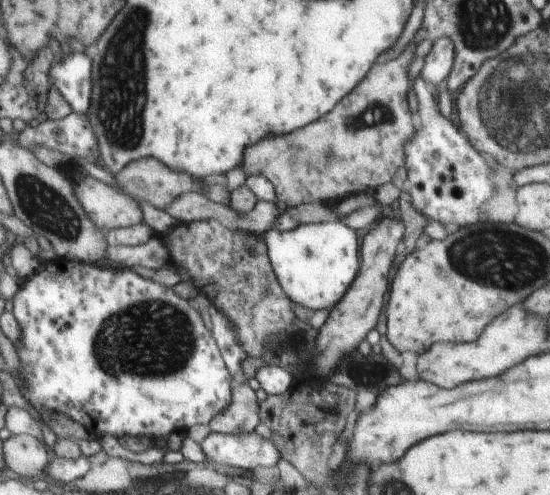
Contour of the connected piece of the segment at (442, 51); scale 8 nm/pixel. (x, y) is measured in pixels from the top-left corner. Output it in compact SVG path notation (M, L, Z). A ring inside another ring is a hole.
M442 37L437 40L432 50L425 57L425 63L421 69L421 76L433 87L442 87L454 69L456 47L450 37Z

